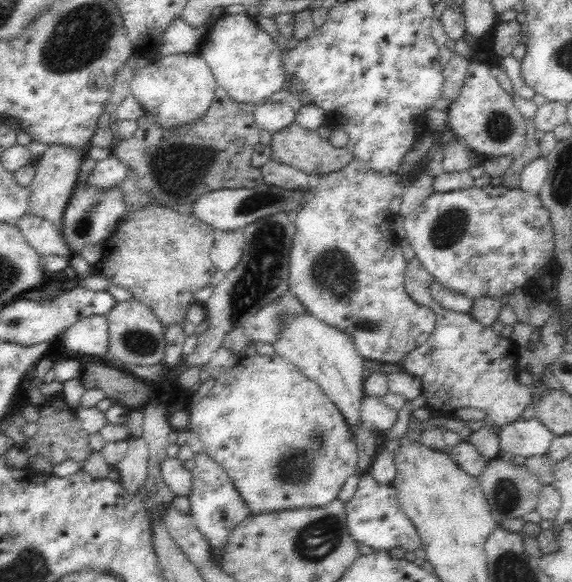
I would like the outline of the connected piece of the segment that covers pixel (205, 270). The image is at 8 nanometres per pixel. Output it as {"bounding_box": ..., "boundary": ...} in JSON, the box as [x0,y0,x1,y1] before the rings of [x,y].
{"bounding_box":[96,206,217,329],"boundary":[[[149,206],[129,212],[117,226],[115,233],[101,243],[102,255],[96,264],[97,274],[105,276],[110,284],[127,290],[133,299],[148,307],[159,320],[163,329],[173,324],[187,321],[189,306],[198,303],[195,297],[200,290],[210,286],[210,280],[216,273],[216,267],[210,258],[217,232],[207,223],[198,221],[190,215],[183,215],[168,207]]]}

